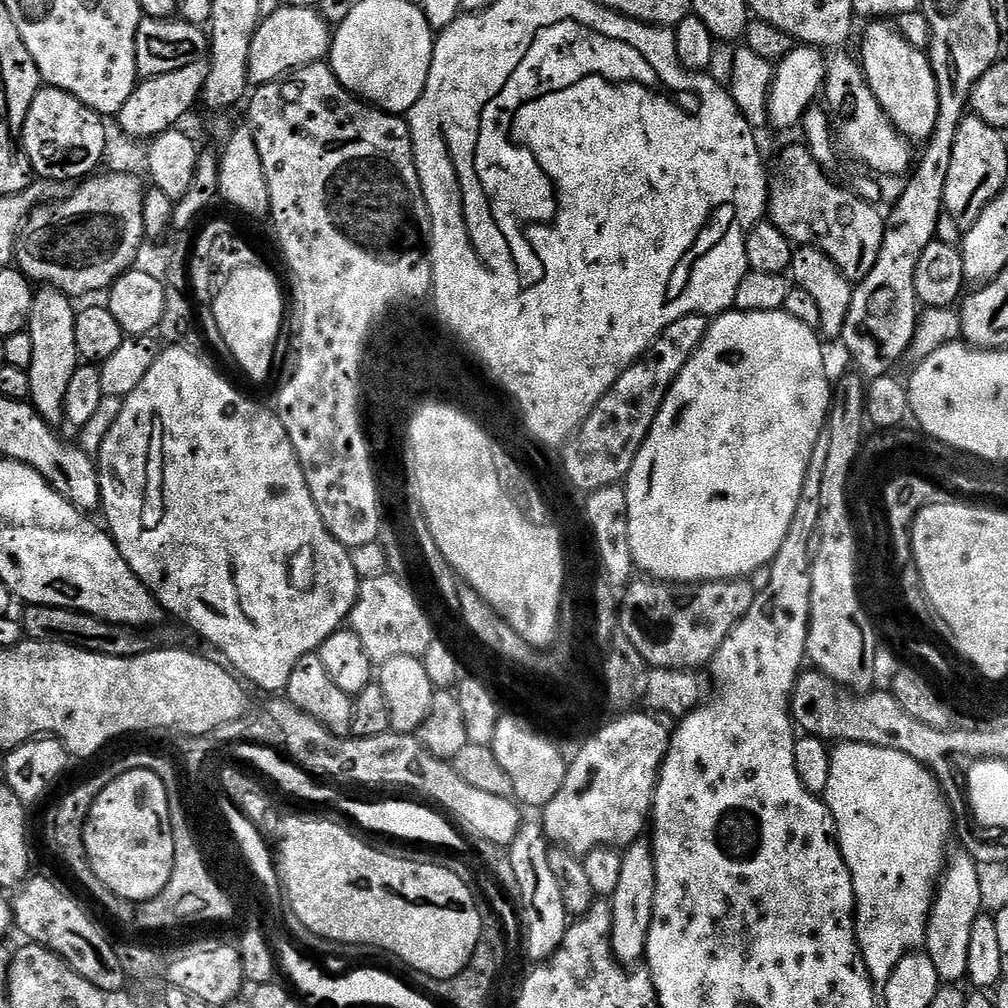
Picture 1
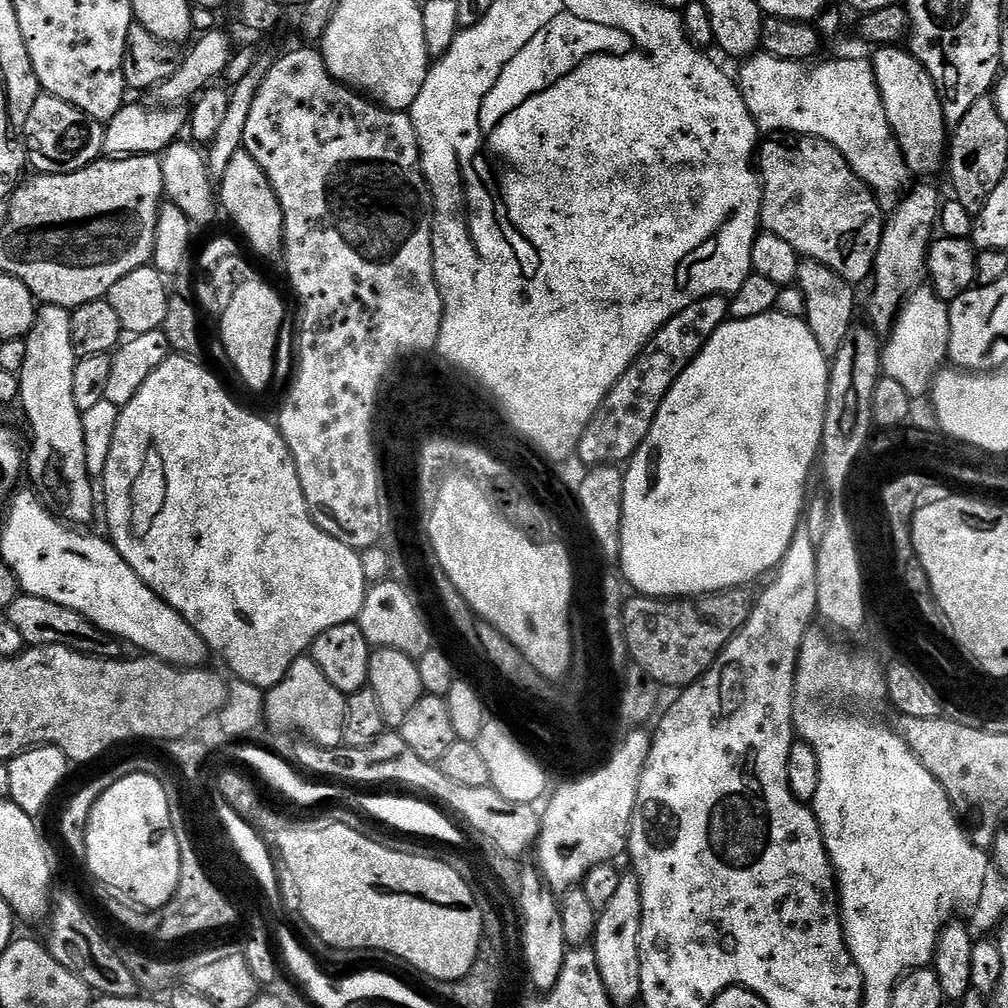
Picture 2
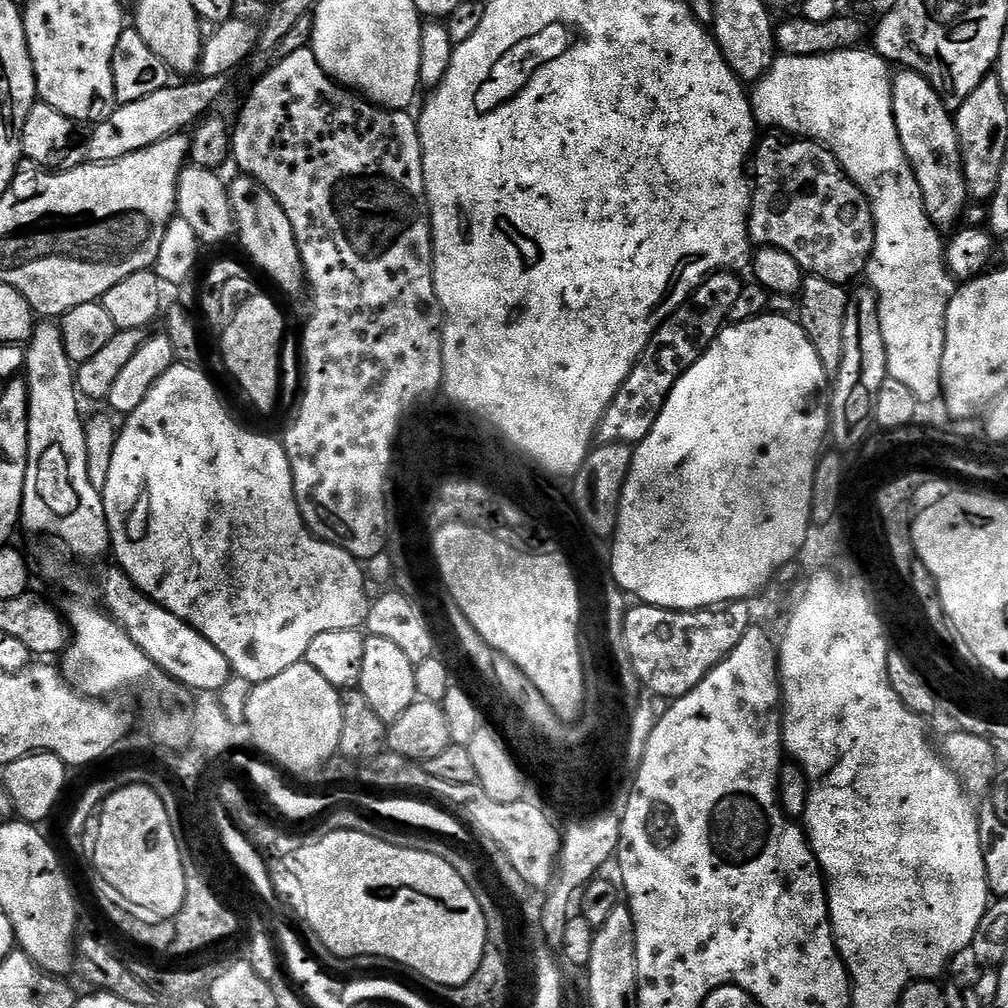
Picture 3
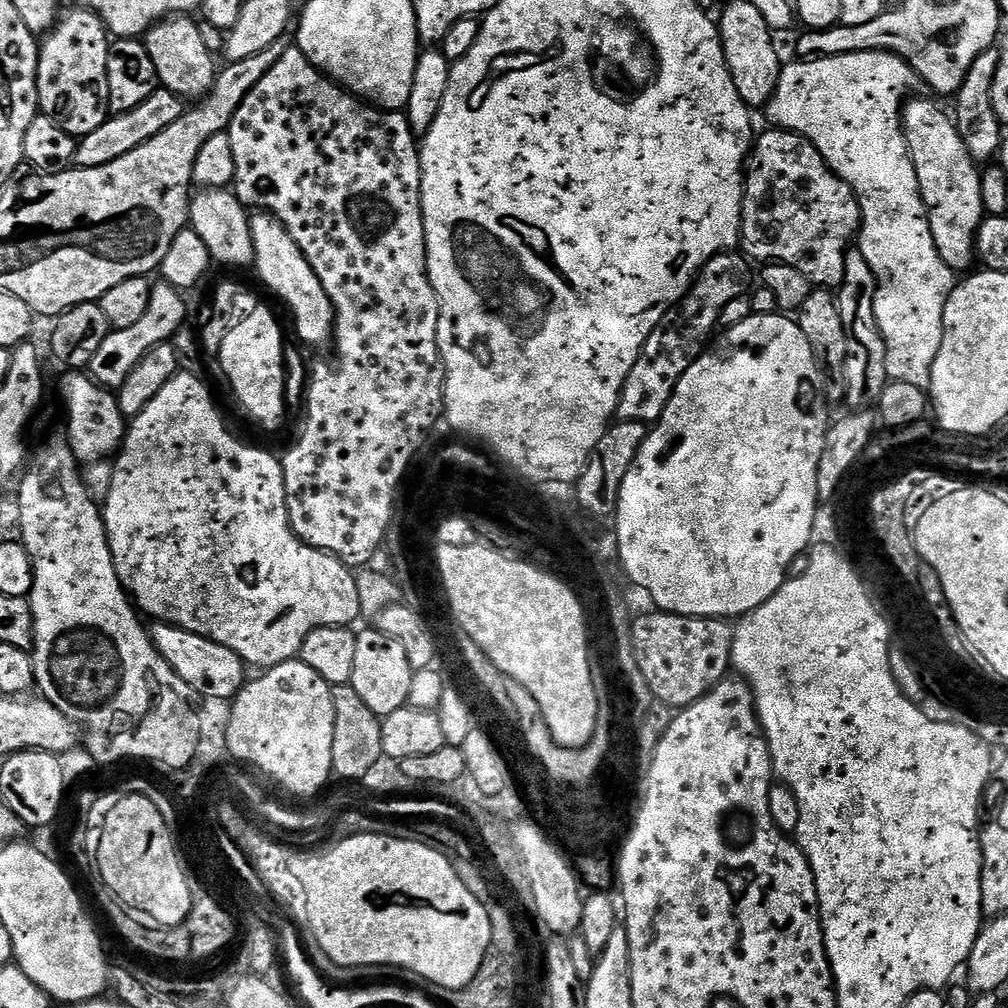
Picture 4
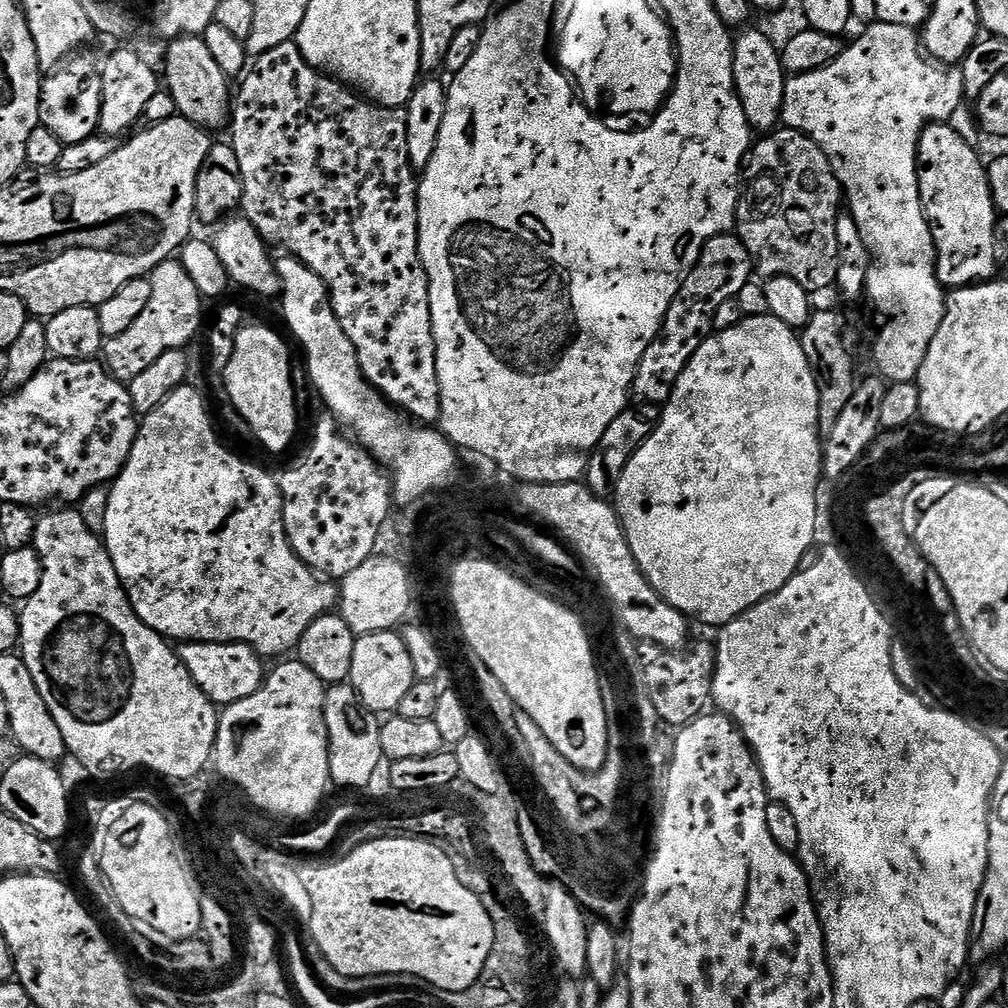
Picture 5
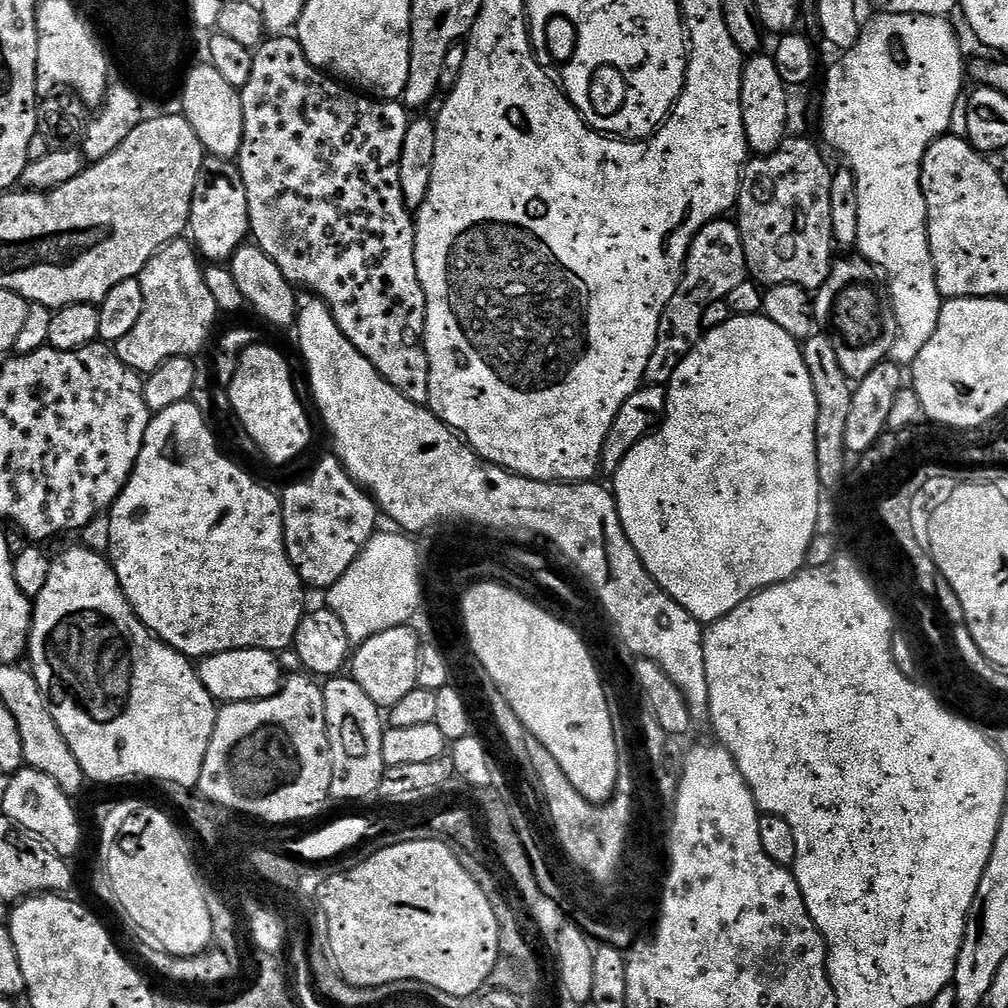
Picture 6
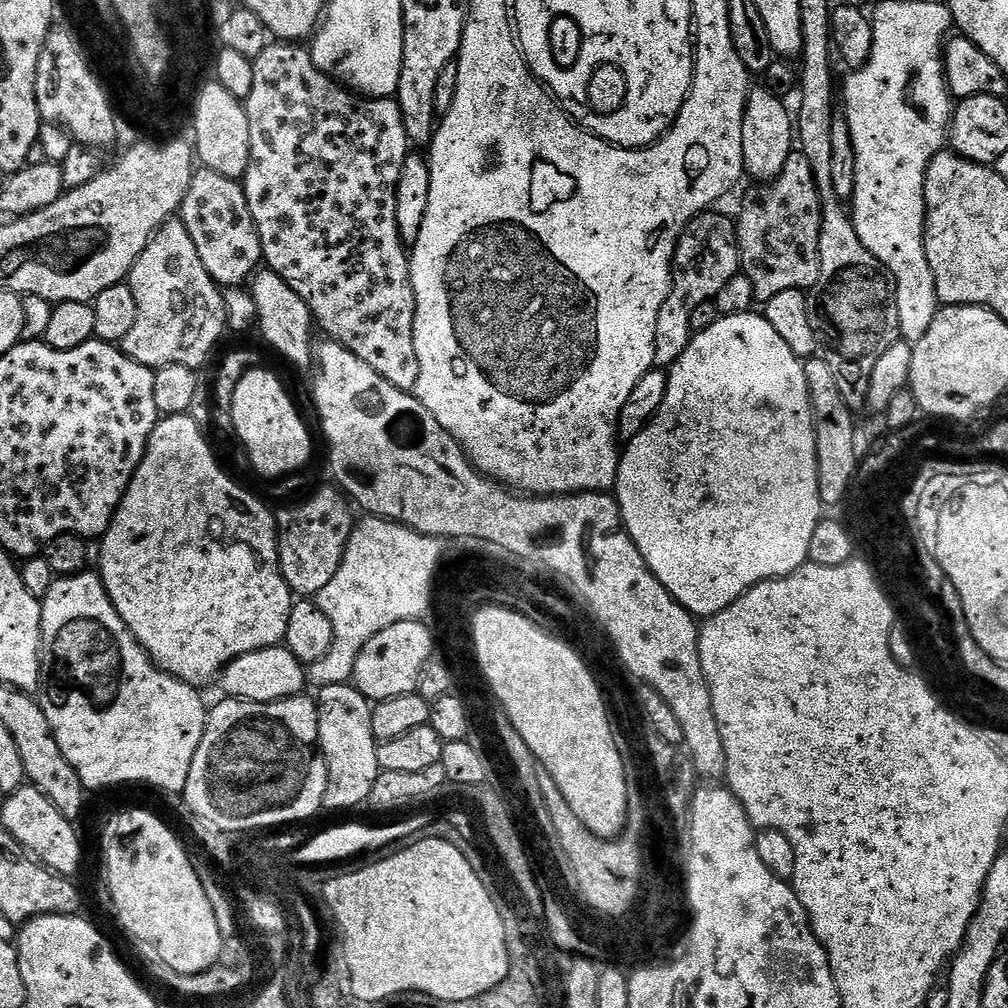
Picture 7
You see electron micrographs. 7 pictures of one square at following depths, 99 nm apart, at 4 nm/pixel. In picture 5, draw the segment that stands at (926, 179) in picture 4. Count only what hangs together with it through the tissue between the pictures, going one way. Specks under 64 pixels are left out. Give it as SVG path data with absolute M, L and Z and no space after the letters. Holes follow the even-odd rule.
M951 123L930 124L920 136L916 162L920 170L920 201L924 216L932 225L936 247L936 277L945 290L970 288L997 279L998 211L992 201L985 161L952 129Z

